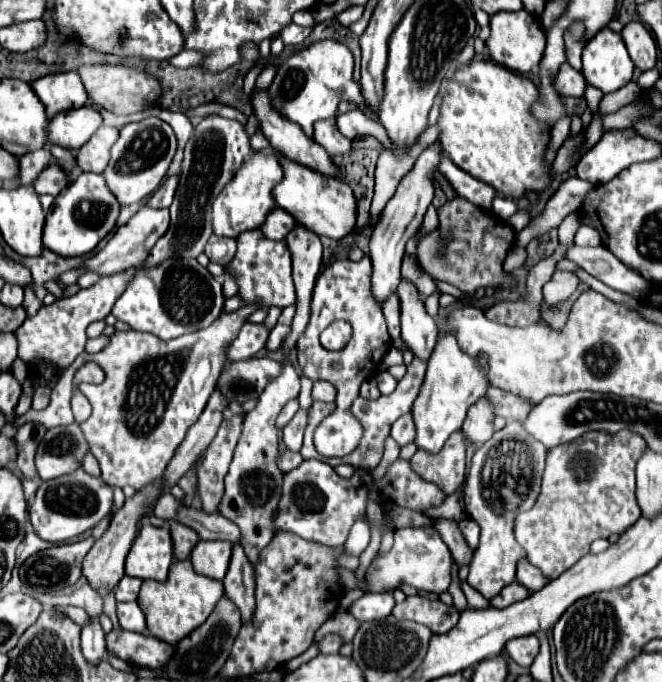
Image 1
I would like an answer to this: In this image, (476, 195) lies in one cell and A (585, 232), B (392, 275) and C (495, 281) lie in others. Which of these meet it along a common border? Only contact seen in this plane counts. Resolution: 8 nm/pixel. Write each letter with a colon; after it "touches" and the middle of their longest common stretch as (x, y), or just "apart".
A: apart
B: touches (439, 162)
C: touches (472, 203)

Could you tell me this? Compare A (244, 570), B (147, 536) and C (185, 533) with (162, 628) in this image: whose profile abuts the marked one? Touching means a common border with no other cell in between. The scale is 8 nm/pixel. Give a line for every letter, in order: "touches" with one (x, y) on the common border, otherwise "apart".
A: touches (223, 587)
B: touches (165, 578)
C: touches (180, 559)

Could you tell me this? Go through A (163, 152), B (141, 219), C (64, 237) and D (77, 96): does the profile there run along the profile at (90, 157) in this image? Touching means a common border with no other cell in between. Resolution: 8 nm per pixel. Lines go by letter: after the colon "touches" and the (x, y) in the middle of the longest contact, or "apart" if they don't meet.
A: touches (110, 149)
B: apart
C: touches (91, 171)
D: apart

